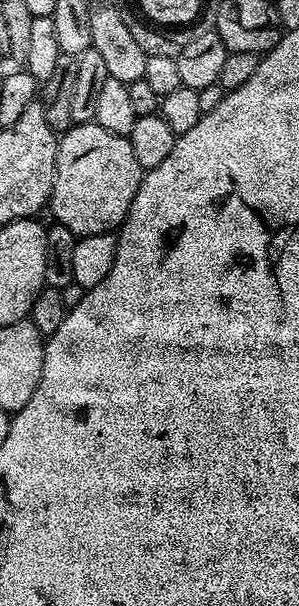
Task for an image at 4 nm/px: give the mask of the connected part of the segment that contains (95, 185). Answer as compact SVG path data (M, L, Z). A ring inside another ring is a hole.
M94 120L73 125L72 129L63 131L56 148L56 179L50 208L57 223L65 226L73 236L107 235L124 223L141 177L140 165L134 160L134 148L130 148L127 137L107 131Z

